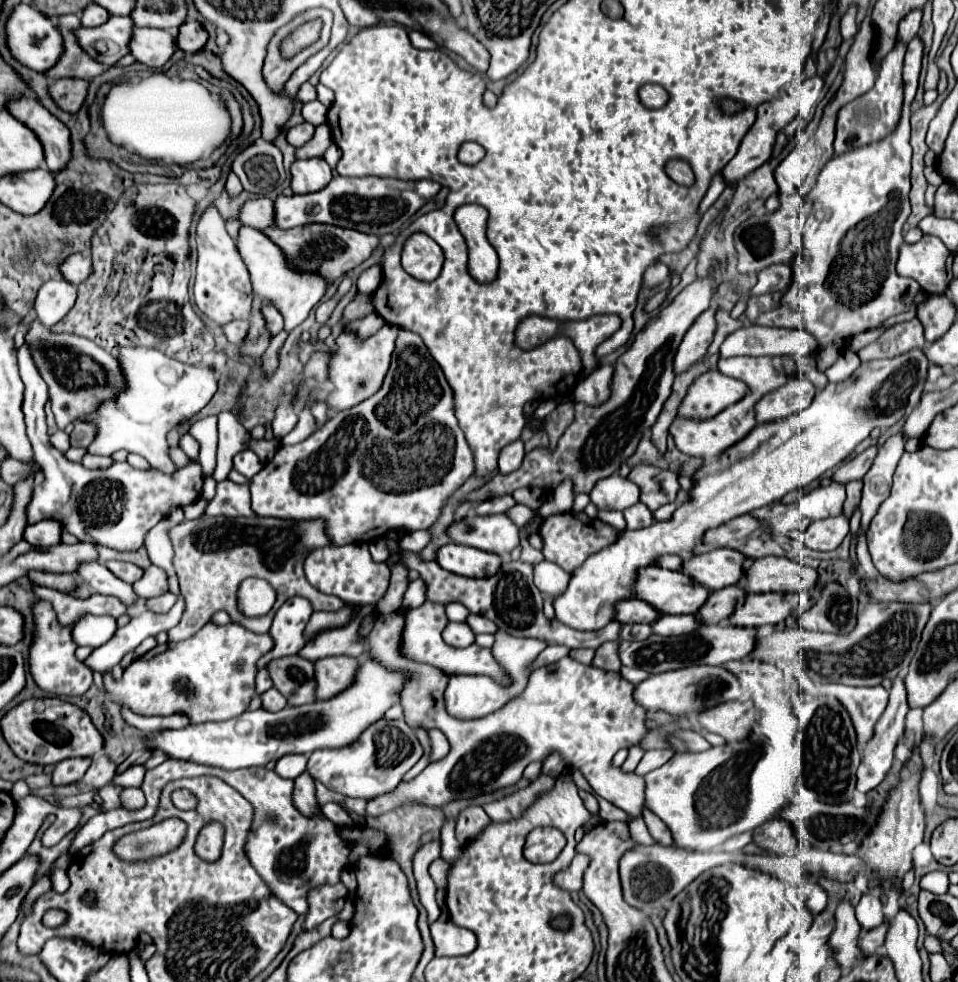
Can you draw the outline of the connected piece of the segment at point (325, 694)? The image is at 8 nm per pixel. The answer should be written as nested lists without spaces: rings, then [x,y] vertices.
[[[328,656],[314,662],[316,698],[326,700],[338,694],[356,676],[358,660],[352,656]]]

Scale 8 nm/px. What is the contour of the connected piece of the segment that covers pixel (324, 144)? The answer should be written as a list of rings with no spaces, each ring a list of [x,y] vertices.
[[[326,122],[324,124],[318,124],[316,130],[314,130],[314,138],[310,142],[306,142],[302,148],[296,150],[296,160],[322,158],[330,144],[332,144],[332,130],[328,128]]]

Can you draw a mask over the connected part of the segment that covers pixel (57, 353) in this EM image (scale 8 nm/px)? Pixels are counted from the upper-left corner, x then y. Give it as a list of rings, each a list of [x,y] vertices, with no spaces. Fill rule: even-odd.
[[[34,320],[26,332],[26,342],[40,376],[48,384],[48,400],[60,430],[64,430],[66,424],[76,422],[80,414],[88,414],[98,400],[112,398],[112,394],[120,390],[120,364],[110,352],[102,350],[88,338],[68,332],[52,332],[52,328]]]

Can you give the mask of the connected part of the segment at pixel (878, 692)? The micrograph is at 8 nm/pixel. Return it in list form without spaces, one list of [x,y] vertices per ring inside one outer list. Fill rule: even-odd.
[[[822,686],[816,688],[816,694],[832,694],[836,700],[840,700],[858,732],[858,742],[864,746],[868,738],[872,736],[876,718],[884,712],[884,706],[888,704],[888,690],[884,686],[876,688],[854,688],[854,686]]]

